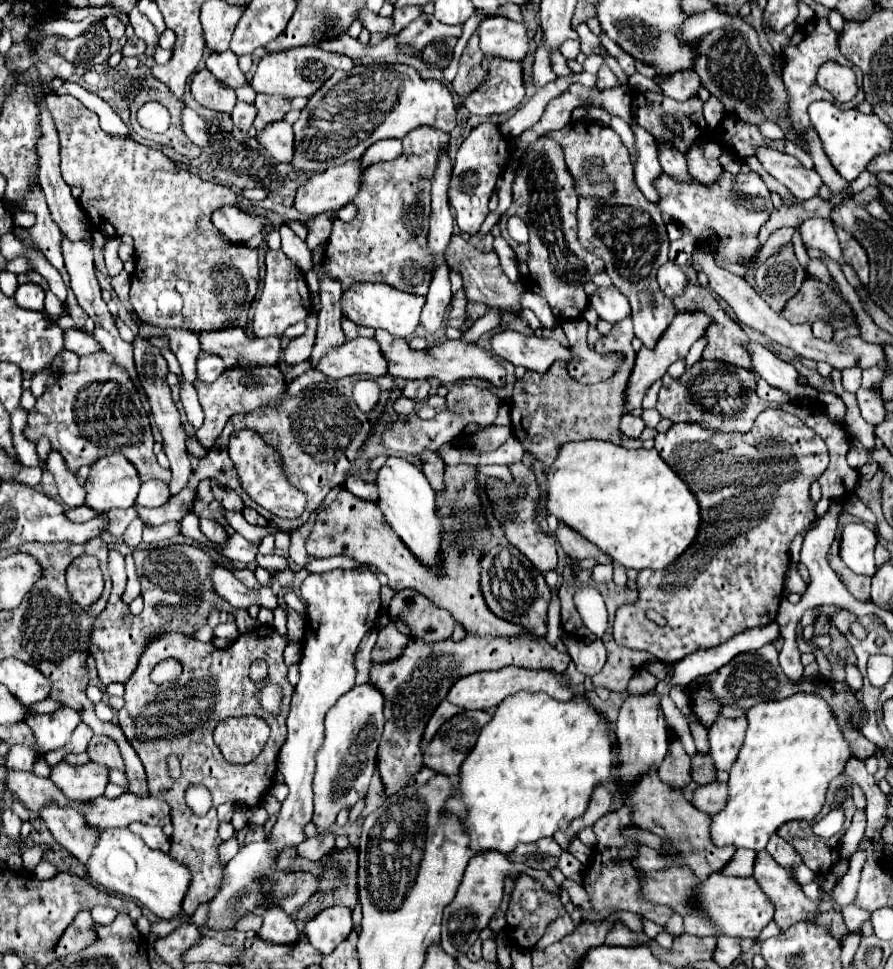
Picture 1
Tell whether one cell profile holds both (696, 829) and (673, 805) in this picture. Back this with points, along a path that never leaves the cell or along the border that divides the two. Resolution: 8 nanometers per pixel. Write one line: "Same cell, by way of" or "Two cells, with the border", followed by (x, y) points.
Same cell, by way of (686, 818)

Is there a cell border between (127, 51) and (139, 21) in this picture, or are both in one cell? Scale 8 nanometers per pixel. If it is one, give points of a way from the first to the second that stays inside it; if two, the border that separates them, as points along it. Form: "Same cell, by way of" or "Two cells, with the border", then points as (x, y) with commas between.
Two cells, with the border (135, 35), (147, 44), (147, 49), (144, 55)

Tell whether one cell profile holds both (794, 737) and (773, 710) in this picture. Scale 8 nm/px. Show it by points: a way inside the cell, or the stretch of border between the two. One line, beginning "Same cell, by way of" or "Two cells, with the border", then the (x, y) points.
Same cell, by way of (779, 725)

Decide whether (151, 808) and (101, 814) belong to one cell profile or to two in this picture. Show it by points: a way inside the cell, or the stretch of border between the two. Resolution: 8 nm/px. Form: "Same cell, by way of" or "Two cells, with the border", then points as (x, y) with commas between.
Same cell, by way of (126, 812)

